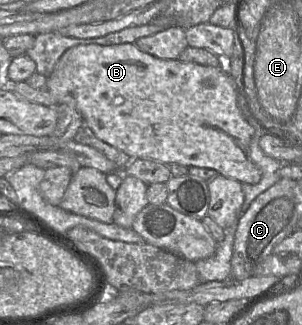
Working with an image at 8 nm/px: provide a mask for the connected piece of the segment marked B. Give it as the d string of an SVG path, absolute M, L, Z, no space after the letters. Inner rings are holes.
M135 43L76 45L67 49L59 58L47 77L46 88L58 104L67 104L76 109L97 138L132 159L210 168L242 184L255 184L262 177L261 169L249 155L254 128L244 118L237 103L238 89L226 66L160 59L142 51Z

